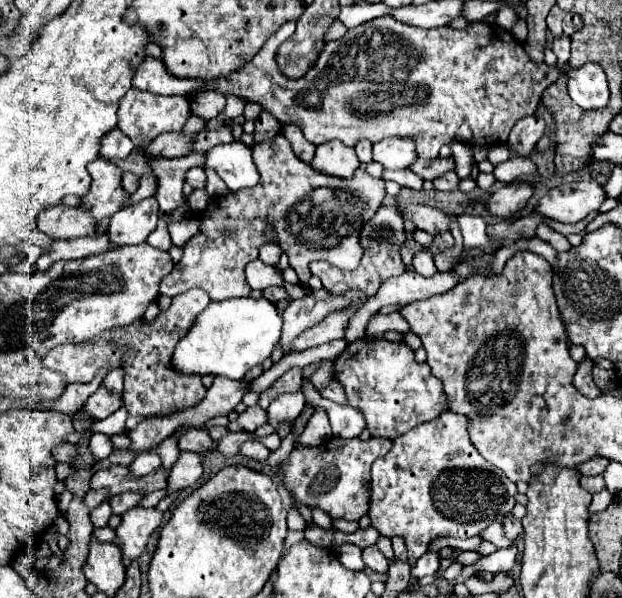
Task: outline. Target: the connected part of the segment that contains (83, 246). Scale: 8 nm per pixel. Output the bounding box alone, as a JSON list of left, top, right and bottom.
[36,233,114,271]

